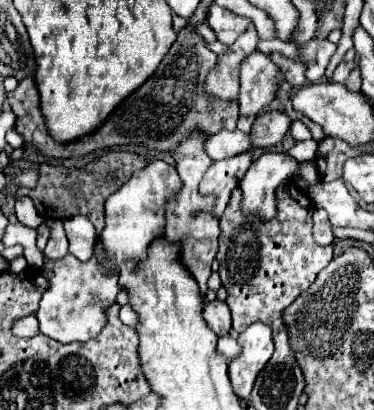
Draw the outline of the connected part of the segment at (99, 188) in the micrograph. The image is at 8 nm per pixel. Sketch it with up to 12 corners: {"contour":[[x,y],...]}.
{"contour":[[107,151],[85,167],[39,165],[17,189],[45,219],[87,217],[103,231],[105,199],[147,161]]}

